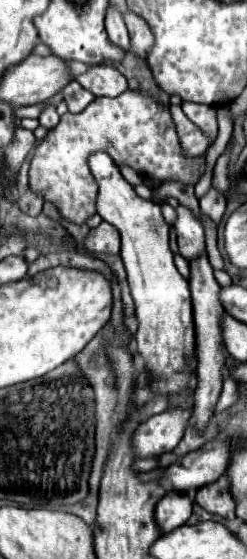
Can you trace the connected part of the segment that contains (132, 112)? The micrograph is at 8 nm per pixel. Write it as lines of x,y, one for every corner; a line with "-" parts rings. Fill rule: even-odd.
126,91
114,99
94,99
82,113
62,115
60,123
48,131
46,139
36,147
30,165
30,185
46,201
54,203
60,213
82,225
96,213
96,181
88,169
88,155
104,151
112,155
116,165
130,165
138,173
154,175
162,181
178,179
196,183
204,171
204,159
184,159
180,155
178,135
170,111
140,91

